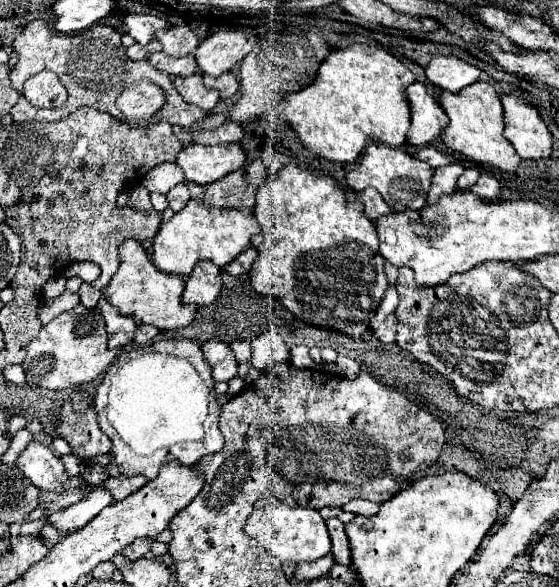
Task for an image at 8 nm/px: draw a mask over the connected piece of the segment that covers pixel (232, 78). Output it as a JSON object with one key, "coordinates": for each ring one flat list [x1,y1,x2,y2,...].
{"coordinates":[[228,71,228,73,222,73,222,75,218,75,218,77,202,75,202,79,204,79,204,85,206,85,206,87,218,89,222,99,230,99,230,97,238,91,238,87,240,87,240,83,238,83,236,75,234,75,234,73,230,73,230,71]]}

